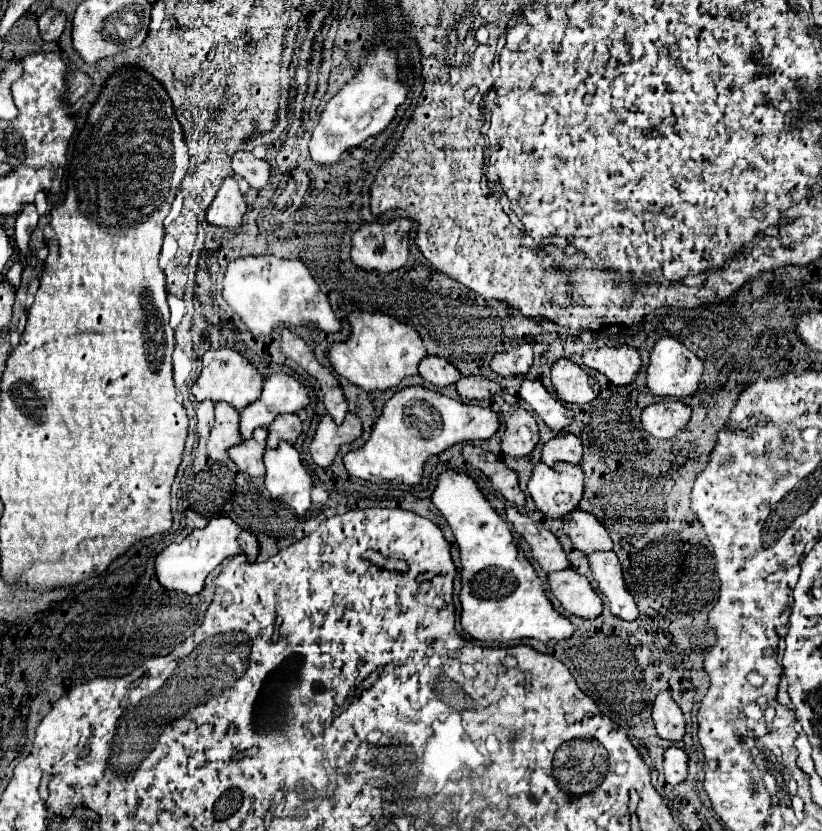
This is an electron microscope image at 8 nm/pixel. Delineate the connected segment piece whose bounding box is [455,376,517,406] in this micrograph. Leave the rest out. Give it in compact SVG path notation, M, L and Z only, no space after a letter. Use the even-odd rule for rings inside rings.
M467 376L467 378L461 378L457 384L455 384L457 392L461 398L469 398L469 400L489 400L493 396L501 396L505 398L507 404L515 406L517 404L517 398L511 396L505 388L501 388L497 382L491 382L483 376Z

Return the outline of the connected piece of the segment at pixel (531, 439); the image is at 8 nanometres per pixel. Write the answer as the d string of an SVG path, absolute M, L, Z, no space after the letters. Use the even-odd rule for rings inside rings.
M515 406L511 414L505 416L505 434L501 440L503 454L513 458L529 456L537 446L537 442L539 442L539 428L535 418L521 406Z

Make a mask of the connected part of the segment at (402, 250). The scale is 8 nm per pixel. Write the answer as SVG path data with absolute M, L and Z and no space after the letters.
M409 220L391 224L365 224L353 236L351 260L363 270L393 272L409 260Z

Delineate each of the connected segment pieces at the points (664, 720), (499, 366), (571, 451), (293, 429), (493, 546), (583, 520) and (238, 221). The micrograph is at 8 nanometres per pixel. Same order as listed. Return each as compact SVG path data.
M661 692L653 702L653 722L655 730L661 738L679 742L685 736L685 718L681 708L669 696L669 692Z
M523 344L523 346L513 346L509 352L497 354L491 360L491 370L503 378L523 376L529 372L531 364L533 364L533 348L529 344Z
M561 432L543 446L541 458L549 468L555 468L559 462L581 464L581 460L583 460L581 440L569 432Z
M281 414L275 418L275 422L267 430L269 430L267 446L275 448L281 440L293 444L299 438L299 434L303 432L303 426L301 426L301 420L297 414Z
M447 470L439 476L433 504L449 522L461 550L463 588L461 588L461 626L481 642L509 642L535 638L541 642L571 638L575 626L561 616L545 594L535 568L517 548L507 522L495 512L475 480L467 474Z
M583 510L571 512L563 522L565 534L571 538L573 546L583 554L597 552L597 550L611 550L613 542L609 532L599 524L599 520Z
M233 176L225 178L213 204L207 210L207 222L213 226L235 230L243 224L245 212L247 212L247 202L239 192L237 180Z

